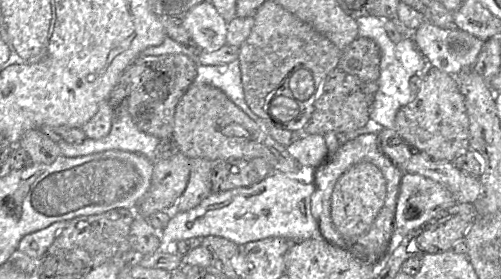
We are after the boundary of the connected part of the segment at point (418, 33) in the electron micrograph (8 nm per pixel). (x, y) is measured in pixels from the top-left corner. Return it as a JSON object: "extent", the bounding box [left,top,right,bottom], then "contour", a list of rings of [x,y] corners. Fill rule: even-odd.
{"extent":[412,21,483,76],"contour":[[[425,21],[412,32],[412,39],[429,67],[456,76],[462,70],[473,68],[483,46],[483,41],[460,29],[442,29]]]}

